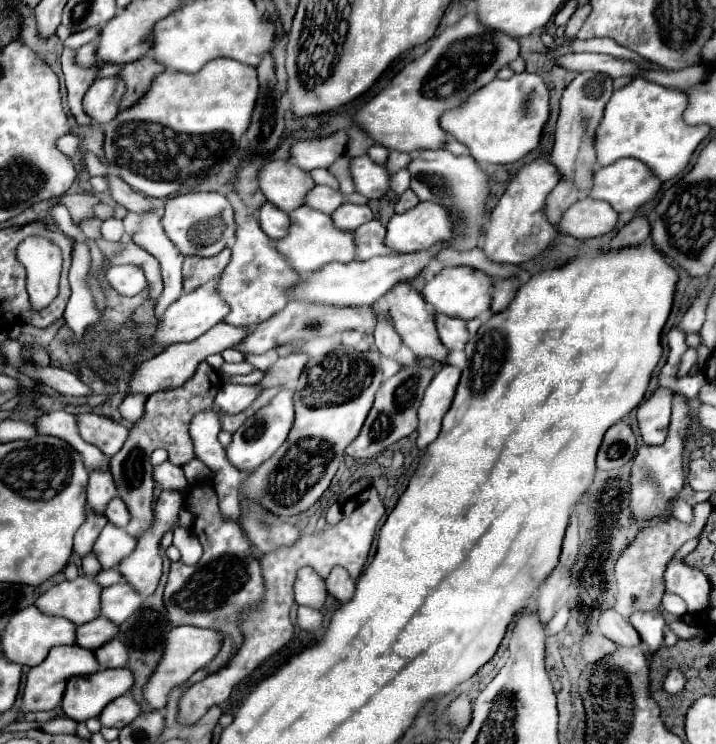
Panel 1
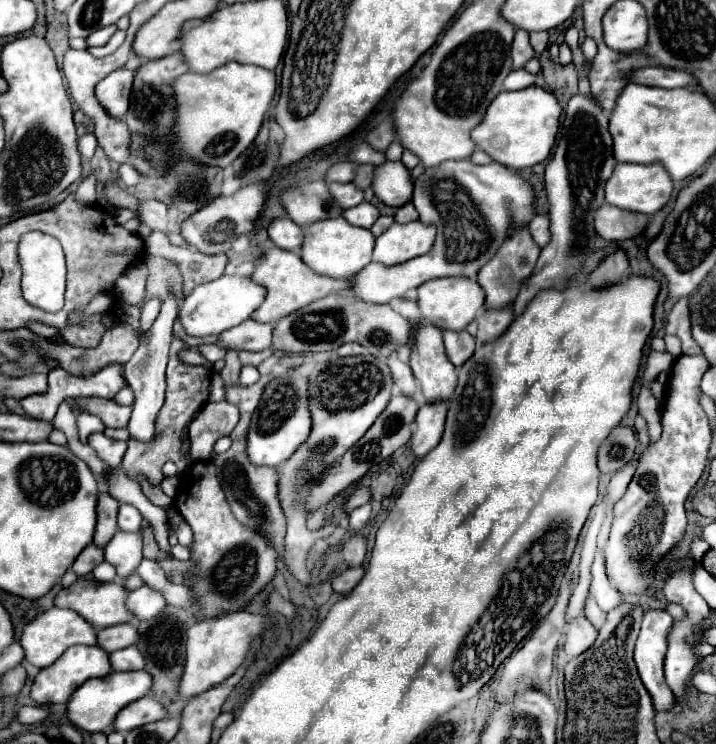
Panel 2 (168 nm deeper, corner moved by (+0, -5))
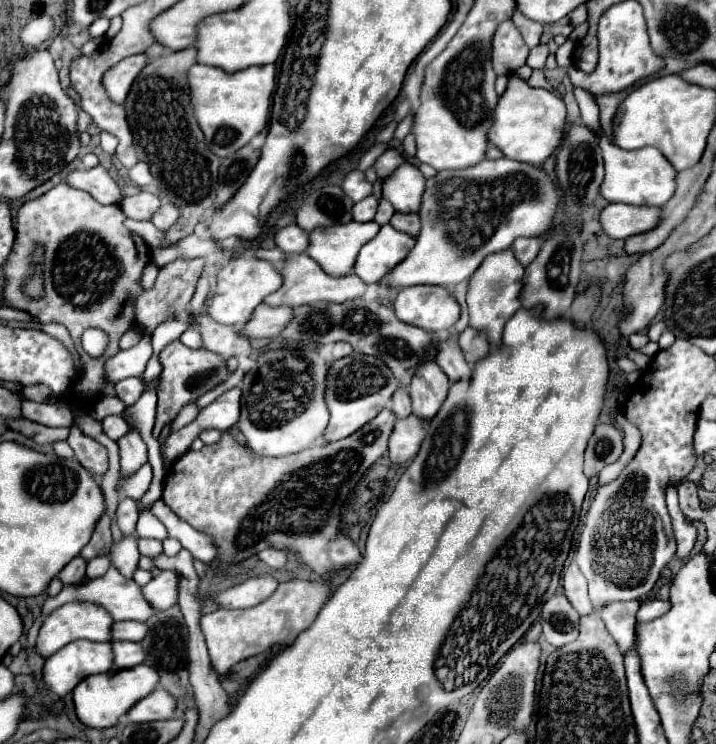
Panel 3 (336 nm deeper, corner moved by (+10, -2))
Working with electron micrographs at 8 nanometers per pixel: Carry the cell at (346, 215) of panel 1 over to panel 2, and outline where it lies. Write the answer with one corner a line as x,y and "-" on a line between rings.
361,202
359,206
355,208
349,208
343,212
343,218
353,224
353,226
359,226
359,228
371,228
373,222
379,218
379,210
369,204
369,202

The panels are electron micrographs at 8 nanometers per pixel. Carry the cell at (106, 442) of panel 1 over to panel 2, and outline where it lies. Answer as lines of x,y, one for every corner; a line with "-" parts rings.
95,432
89,436
89,446
97,452
97,456
109,464
111,468
117,468
121,464
121,458
127,450
127,442
119,442
113,438
107,438
103,432

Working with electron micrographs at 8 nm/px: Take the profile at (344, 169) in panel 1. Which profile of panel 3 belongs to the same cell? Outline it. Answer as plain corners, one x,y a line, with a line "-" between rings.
387,149
377,161
375,161
375,169
377,169
377,175
381,179
385,179
387,175
391,175
399,165
405,163
405,157
397,151
397,149

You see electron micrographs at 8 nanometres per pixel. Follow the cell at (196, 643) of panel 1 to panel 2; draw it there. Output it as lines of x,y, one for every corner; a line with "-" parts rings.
237,612
229,616
219,616
213,620
201,620
195,622
193,626
187,628
187,660
183,668
183,676
179,680
179,696
181,698
191,698
213,684
225,680
231,676
243,658
247,656
249,642
251,638
263,634
265,630
265,618
249,612

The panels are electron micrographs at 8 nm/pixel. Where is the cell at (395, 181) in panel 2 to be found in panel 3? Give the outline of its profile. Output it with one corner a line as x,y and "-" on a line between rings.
411,163
401,165
383,181
383,195
399,213
417,213
421,209
421,193
425,193
425,177

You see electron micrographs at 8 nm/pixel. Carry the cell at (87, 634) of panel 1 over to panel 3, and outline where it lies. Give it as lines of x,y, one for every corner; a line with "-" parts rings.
117,621
113,623
113,641
141,641
149,627
141,621

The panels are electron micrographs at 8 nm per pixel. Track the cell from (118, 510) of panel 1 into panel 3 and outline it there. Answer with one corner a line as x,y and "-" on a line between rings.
121,499
119,507
117,507
117,523
121,527
121,531
125,535
133,535
135,533
135,525
137,525
137,517
139,517
139,509
137,509
137,501
135,499

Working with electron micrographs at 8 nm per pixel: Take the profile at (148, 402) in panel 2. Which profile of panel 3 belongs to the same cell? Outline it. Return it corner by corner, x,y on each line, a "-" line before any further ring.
131,429
131,433
119,441
119,461
123,479
147,463
147,447
135,429

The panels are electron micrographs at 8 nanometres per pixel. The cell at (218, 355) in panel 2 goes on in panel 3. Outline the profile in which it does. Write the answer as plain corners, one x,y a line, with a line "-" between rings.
195,327
187,329
179,339
181,339
183,345
187,345
187,347
191,347
191,349
199,349
199,347
201,347
201,335
199,335
199,331
197,331

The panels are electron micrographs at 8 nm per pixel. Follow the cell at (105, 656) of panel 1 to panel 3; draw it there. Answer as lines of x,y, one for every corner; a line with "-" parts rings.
113,641
113,655
115,655
115,669
129,669
145,659
145,651
141,649
141,643
131,641

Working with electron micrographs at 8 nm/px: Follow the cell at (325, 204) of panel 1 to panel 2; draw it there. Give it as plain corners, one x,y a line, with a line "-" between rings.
351,182
349,184
331,184
329,192
343,210
353,208
363,202
363,190
359,192
359,188
355,188

